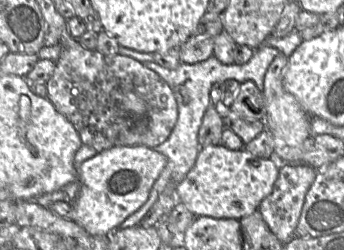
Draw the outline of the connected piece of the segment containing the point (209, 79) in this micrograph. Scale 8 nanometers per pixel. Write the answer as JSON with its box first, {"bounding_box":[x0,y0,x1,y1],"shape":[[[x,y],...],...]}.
{"bounding_box":[118,44,279,229],"shape":[[[263,44],[255,50],[250,61],[243,65],[237,65],[235,63],[231,65],[222,64],[213,55],[207,60],[199,63],[181,63],[176,69],[172,70],[163,68],[154,62],[143,63],[147,68],[158,74],[171,88],[177,103],[178,118],[168,139],[154,148],[156,151],[167,157],[167,165],[154,183],[147,201],[136,212],[126,218],[118,227],[119,229],[137,226],[158,200],[158,197],[165,190],[167,185],[179,184],[193,168],[200,151],[198,131],[203,116],[208,108],[212,106],[209,94],[213,84],[224,82],[229,79],[234,79],[241,84],[246,81],[252,81],[262,91],[265,73],[279,53],[278,49]]]}

